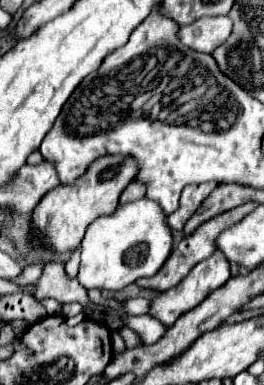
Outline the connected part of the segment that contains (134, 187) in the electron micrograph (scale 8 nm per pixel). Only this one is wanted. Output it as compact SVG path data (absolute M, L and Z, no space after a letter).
M130 182L128 186L126 186L126 190L122 192L122 196L120 196L120 202L128 202L128 200L138 200L138 198L142 198L146 194L146 186L142 184L142 182Z

